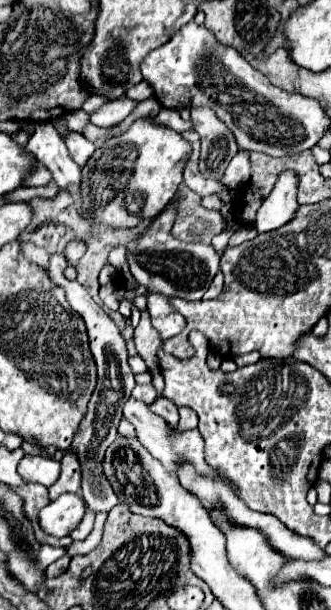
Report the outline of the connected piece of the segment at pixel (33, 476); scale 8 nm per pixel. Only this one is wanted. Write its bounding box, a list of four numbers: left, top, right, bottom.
[17,456,59,486]

